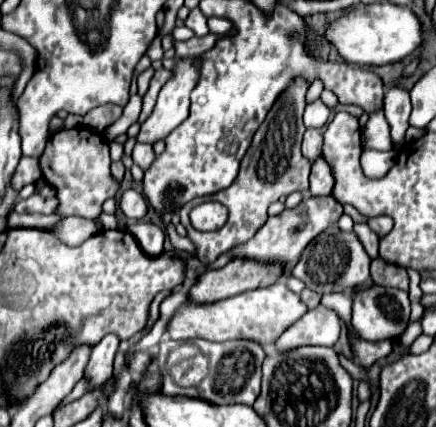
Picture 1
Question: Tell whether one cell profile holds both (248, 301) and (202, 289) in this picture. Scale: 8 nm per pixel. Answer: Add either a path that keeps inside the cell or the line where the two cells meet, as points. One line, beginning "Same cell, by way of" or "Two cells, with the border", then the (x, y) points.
Two cells, with the border (190, 303), (214, 304), (215, 302), (243, 294), (243, 292), (271, 286), (281, 276)

